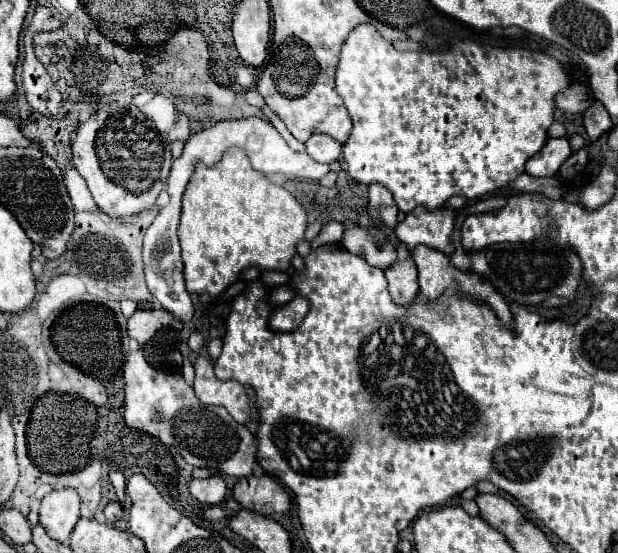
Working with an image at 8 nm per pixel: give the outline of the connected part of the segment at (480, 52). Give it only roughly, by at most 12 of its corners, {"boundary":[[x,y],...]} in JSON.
{"boundary":[[398,51],[336,89],[354,181],[400,211],[524,173],[571,84],[541,51]]}

